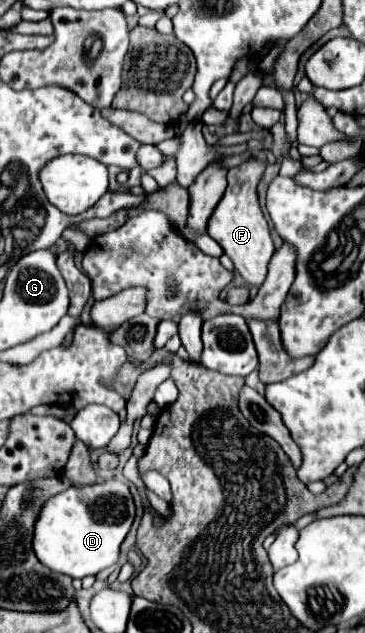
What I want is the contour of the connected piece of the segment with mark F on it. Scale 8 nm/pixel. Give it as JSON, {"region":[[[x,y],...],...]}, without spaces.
{"region":[[[250,158],[244,164],[230,168],[226,192],[222,200],[218,202],[214,214],[210,216],[210,224],[208,224],[210,238],[214,238],[224,248],[224,254],[234,262],[236,272],[242,276],[242,280],[250,288],[262,286],[262,282],[266,280],[268,262],[274,254],[274,242],[272,242],[268,222],[260,210],[258,194],[256,194],[256,186],[262,172],[264,172],[264,162],[256,158]]]}

